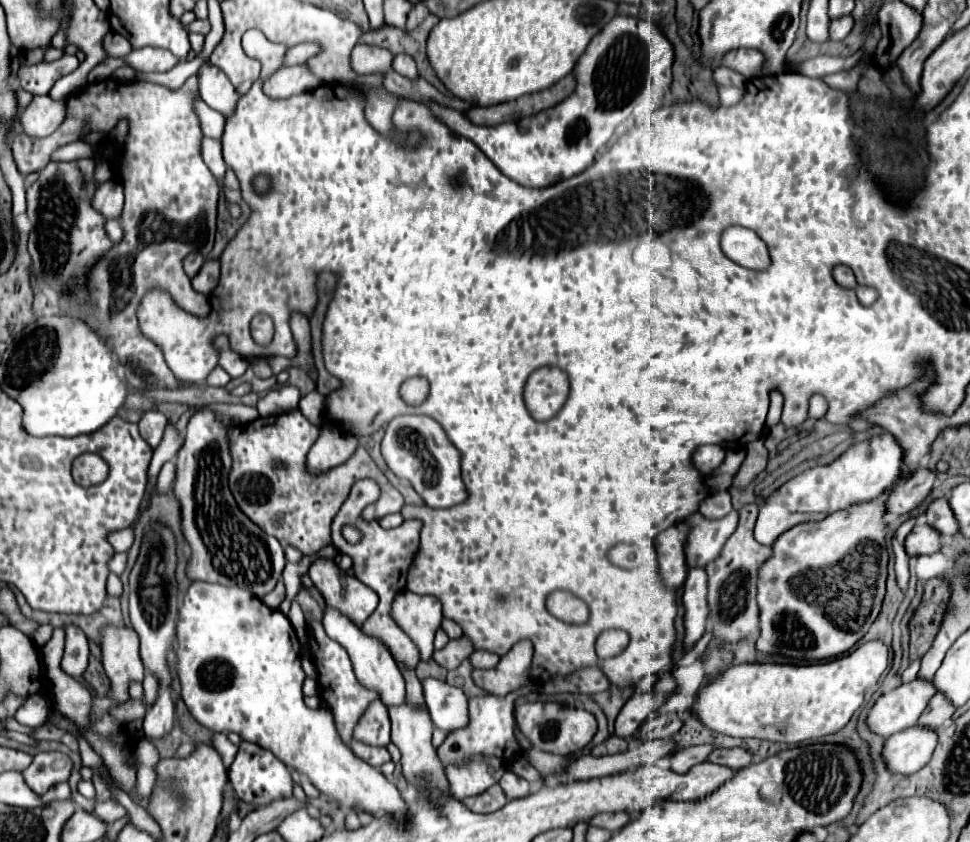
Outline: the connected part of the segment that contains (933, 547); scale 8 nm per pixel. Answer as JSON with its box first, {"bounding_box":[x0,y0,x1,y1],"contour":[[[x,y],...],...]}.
{"bounding_box":[904,521,940,557],"contour":[[[920,521],[908,533],[904,547],[906,547],[906,553],[910,557],[916,557],[916,555],[932,555],[932,553],[940,551],[940,533],[934,531],[924,521]]]}

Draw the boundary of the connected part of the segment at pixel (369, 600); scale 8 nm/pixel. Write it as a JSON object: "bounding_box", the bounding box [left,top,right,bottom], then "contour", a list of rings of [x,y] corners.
{"bounding_box":[308,557,378,625],"contour":[[[316,557],[308,575],[326,599],[326,605],[338,607],[358,625],[362,625],[378,607],[378,595],[370,587],[362,585],[356,577],[344,573],[334,559]]]}

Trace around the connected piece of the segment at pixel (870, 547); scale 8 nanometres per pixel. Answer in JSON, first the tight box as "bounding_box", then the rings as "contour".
{"bounding_box":[756,495,888,665],"contour":[[[886,495],[864,505],[852,505],[816,523],[794,525],[774,541],[768,563],[758,569],[760,639],[756,651],[784,655],[792,659],[792,665],[810,665],[810,661],[828,661],[848,653],[868,633],[886,593],[888,553],[884,545],[886,523],[882,521]]]}

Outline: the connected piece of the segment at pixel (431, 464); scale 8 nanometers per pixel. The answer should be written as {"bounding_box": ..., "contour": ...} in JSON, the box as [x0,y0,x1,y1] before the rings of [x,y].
{"bounding_box":[382,415,468,509],"contour":[[[400,415],[392,419],[386,427],[382,455],[400,479],[408,479],[412,483],[428,507],[446,509],[468,499],[466,485],[460,477],[460,453],[450,443],[442,427],[428,415]]]}

